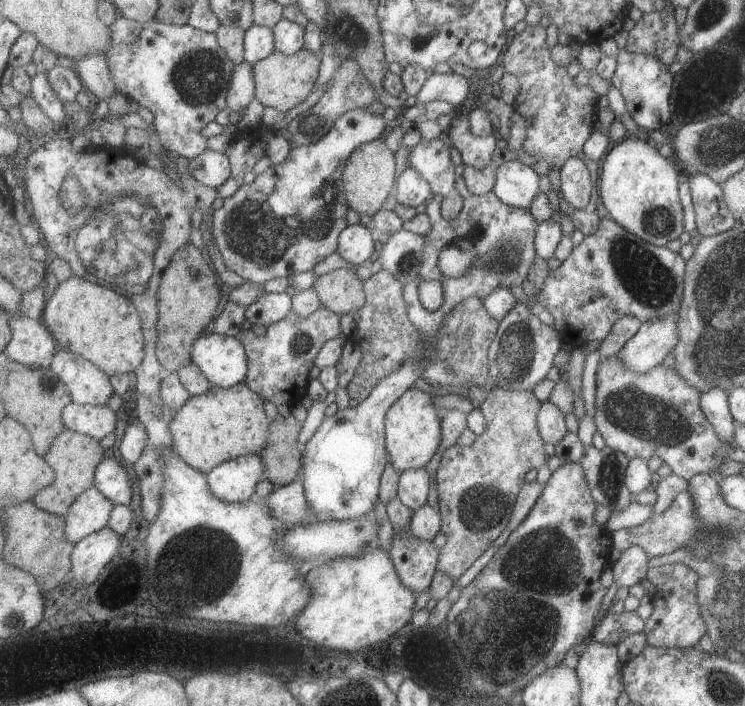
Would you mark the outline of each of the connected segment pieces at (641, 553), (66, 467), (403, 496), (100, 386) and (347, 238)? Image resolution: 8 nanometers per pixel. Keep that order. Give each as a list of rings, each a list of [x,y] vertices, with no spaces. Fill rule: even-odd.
[[[638,545],[622,548],[620,558],[615,562],[613,580],[618,587],[628,586],[629,588],[636,583],[646,583],[649,554]]]
[[[67,428],[56,439],[46,457],[47,461],[55,467],[58,478],[52,486],[38,494],[36,502],[44,510],[67,517],[71,513],[72,506],[79,500],[79,496],[97,484],[97,470],[106,459],[106,449],[97,438]]]
[[[426,467],[408,469],[401,474],[399,498],[414,511],[425,507],[430,500],[430,472]]]
[[[61,348],[51,368],[67,382],[76,403],[106,406],[117,393],[111,375],[83,354]]]
[[[360,222],[350,225],[341,234],[339,252],[341,256],[356,265],[369,264],[369,258],[376,252],[377,233]]]

